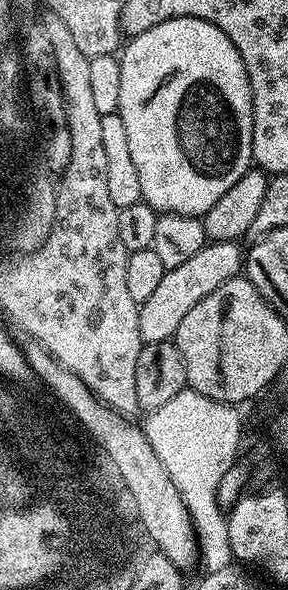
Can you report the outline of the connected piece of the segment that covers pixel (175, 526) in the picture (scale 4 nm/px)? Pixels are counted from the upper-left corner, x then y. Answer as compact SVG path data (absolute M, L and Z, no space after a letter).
M28 337L20 340L21 351L26 357L29 370L34 376L38 375L49 386L50 391L69 409L74 419L87 431L93 434L93 439L102 447L106 458L120 464L126 479L138 492L138 503L141 503L142 514L149 526L149 531L157 536L161 543L160 554L166 555L173 564L182 569L188 569L192 563L196 564L199 559L197 549L197 530L191 521L191 513L187 505L183 505L183 497L179 497L179 489L175 489L175 481L171 481L171 473L163 469L163 461L151 449L151 441L145 443L139 426L132 418L126 417L119 411L108 407L104 401L71 369L63 366L38 339Z

